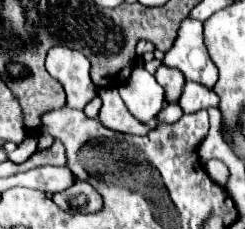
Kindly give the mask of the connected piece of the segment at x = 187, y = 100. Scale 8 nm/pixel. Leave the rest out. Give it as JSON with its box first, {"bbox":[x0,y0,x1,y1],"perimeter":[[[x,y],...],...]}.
{"bbox":[180,81,218,113],"perimeter":[[[188,81],[184,87],[184,93],[180,97],[180,105],[184,109],[184,113],[196,113],[198,109],[206,109],[206,107],[218,107],[218,95],[204,87],[198,85],[194,81]]]}

